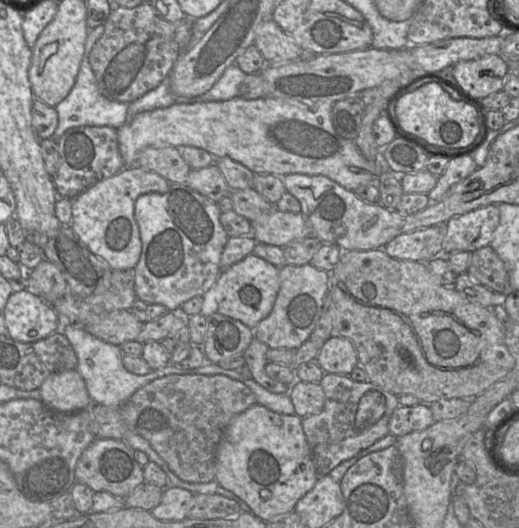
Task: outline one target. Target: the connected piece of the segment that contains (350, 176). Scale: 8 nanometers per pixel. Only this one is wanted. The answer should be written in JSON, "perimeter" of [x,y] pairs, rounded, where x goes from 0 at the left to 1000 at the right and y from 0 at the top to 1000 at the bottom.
{"perimeter":[[[453,184],[432,191],[408,191],[408,193],[378,193],[378,195],[337,195],[318,205],[304,205],[291,210],[272,212],[258,220],[249,233],[239,233],[225,244],[227,275],[233,295],[239,305],[241,316],[264,314],[264,299],[270,288],[281,278],[345,278],[366,277],[391,282],[405,290],[412,299],[441,297],[447,303],[464,309],[489,330],[520,330],[536,335],[545,335],[555,330],[588,330],[588,331],[622,331],[651,347],[672,362],[682,362],[686,356],[697,350],[726,350],[732,331],[740,326],[753,324],[748,309],[736,297],[734,284],[730,286],[730,297],[726,305],[709,305],[692,286],[684,269],[665,263],[651,256],[645,248],[638,229],[638,210],[642,195],[634,193],[603,193],[590,197],[574,197],[565,191],[553,191],[549,188],[538,188],[528,184],[505,184],[487,189],[474,189],[464,184]]]}

